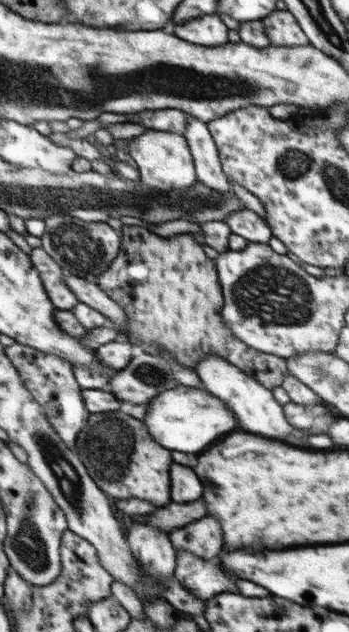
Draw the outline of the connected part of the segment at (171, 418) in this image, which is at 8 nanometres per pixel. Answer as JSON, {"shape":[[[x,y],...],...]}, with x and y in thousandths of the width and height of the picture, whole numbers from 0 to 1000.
{"shape":[[[516,609],[430,631],[418,642],[413,669],[424,669],[421,677],[433,690],[458,704],[470,704],[473,710],[516,714],[553,725],[570,717],[585,717],[579,710],[642,695],[653,685],[685,682],[685,666],[676,665],[673,655],[630,630],[602,623],[582,612],[562,616]]]}

